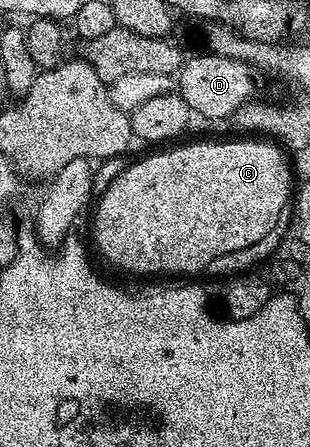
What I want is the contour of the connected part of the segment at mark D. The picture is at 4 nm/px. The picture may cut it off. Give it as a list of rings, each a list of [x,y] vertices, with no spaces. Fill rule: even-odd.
[[[204,51],[198,57],[190,56],[176,74],[175,85],[181,98],[189,109],[207,115],[212,123],[219,123],[224,117],[232,118],[237,110],[251,101],[253,93],[253,76],[255,70],[246,61],[227,59],[223,55],[215,55],[212,51]]]

